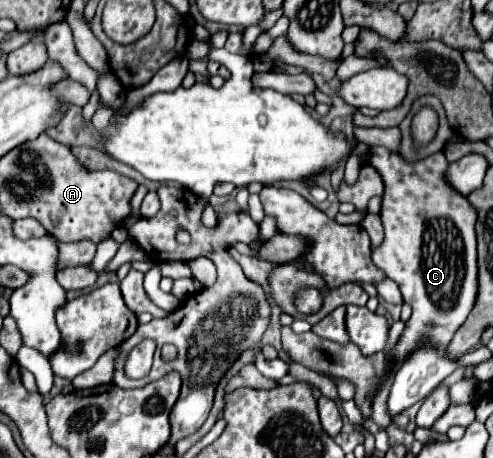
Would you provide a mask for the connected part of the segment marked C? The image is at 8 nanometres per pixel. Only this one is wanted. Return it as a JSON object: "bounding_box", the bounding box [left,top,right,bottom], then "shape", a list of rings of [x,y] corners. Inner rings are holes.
{"bounding_box":[369,147,477,365],"shape":[[[371,147],[369,163],[381,173],[385,181],[383,205],[381,205],[381,221],[385,227],[385,239],[379,247],[373,249],[373,263],[393,281],[399,283],[401,295],[405,303],[411,303],[413,313],[405,323],[405,331],[401,333],[397,345],[387,353],[387,361],[393,365],[403,363],[415,349],[421,345],[431,345],[439,353],[447,357],[447,347],[455,335],[455,331],[465,323],[477,301],[477,239],[475,239],[475,221],[477,209],[471,207],[467,197],[455,191],[447,181],[447,159],[439,151],[427,159],[421,159],[413,165],[401,161],[401,155],[389,151],[387,147]]]}

